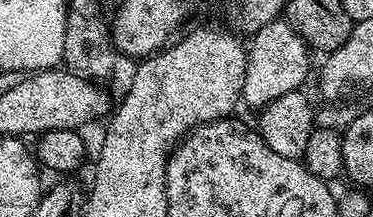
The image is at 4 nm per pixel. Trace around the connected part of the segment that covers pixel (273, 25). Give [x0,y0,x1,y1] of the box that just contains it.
[241,19,311,111]

